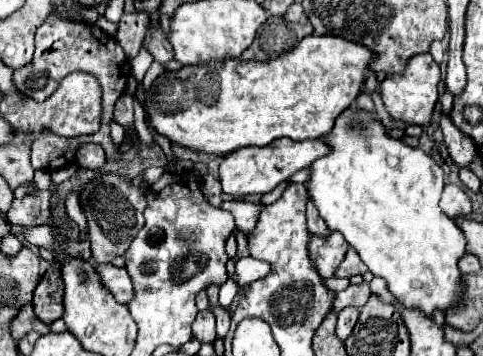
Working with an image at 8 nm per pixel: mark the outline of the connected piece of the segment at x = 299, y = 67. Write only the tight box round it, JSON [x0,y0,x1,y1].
[145,35,371,155]

